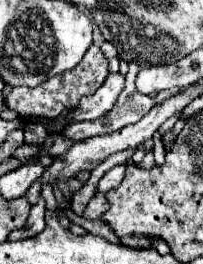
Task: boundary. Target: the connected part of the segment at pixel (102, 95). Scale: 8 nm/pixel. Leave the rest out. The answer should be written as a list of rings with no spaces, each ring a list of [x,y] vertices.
[[[111,73],[105,79],[103,87],[97,89],[95,95],[81,99],[79,107],[69,113],[69,119],[71,121],[93,121],[93,119],[103,117],[107,111],[111,111],[121,91],[123,91],[123,77],[119,73]]]

